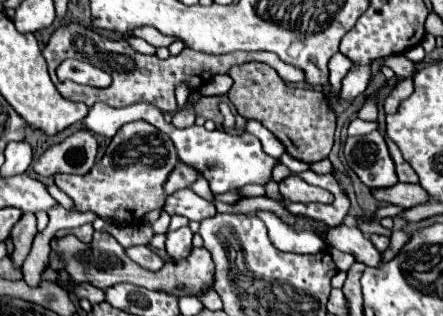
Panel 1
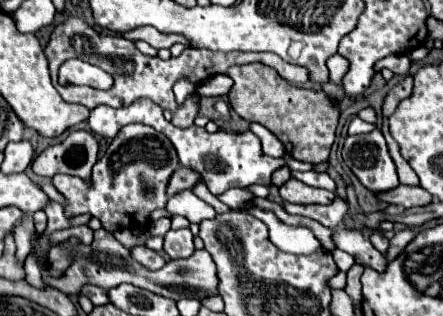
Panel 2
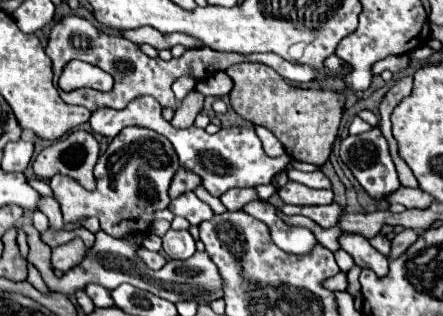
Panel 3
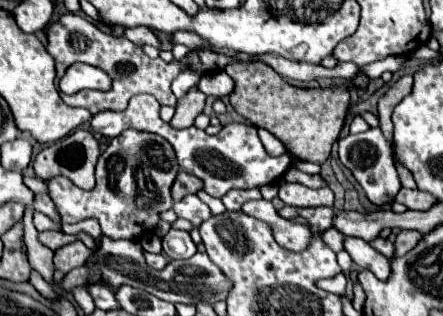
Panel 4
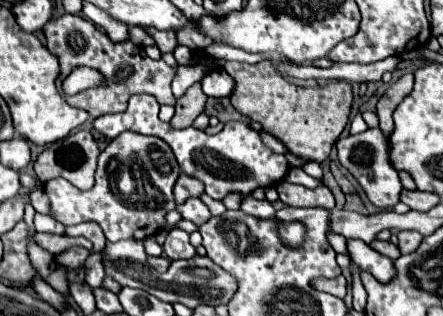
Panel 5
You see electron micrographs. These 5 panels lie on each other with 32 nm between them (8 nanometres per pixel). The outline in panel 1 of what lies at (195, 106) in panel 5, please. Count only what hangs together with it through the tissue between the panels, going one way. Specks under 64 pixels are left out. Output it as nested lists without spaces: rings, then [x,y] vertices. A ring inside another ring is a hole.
[[[188,102],[186,108],[180,108],[180,110],[174,114],[172,124],[178,126],[178,128],[186,128],[186,126],[192,126],[192,124],[194,124],[194,118],[196,118],[196,114],[194,114],[194,106]]]

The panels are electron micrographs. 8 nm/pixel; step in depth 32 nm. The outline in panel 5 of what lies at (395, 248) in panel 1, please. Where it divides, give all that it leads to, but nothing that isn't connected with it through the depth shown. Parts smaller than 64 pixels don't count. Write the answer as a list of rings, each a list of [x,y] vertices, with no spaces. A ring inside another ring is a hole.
[[[398,232],[400,234],[400,252],[402,254],[408,254],[408,252],[414,252],[420,242],[424,240],[424,236],[420,232]]]

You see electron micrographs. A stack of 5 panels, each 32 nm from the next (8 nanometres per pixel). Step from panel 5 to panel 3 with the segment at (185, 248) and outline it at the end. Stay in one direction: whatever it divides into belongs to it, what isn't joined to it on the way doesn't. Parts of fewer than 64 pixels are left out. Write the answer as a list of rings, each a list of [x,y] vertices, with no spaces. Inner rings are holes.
[[[168,230],[162,242],[162,248],[170,258],[190,258],[196,252],[196,242],[188,230]]]

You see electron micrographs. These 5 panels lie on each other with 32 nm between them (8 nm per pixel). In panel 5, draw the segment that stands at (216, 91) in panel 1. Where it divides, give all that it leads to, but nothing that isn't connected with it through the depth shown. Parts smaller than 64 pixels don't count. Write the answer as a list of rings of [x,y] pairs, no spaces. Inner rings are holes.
[[[214,68],[204,80],[202,80],[202,88],[206,96],[212,98],[224,98],[230,96],[234,90],[234,80],[228,76],[228,72],[224,72],[224,68]]]

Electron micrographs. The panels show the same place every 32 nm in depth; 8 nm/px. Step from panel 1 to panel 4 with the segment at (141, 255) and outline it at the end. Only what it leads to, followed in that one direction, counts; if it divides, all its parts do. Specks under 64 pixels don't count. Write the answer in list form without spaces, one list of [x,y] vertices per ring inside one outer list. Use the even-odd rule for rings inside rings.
[[[146,252],[146,264],[150,266],[150,268],[154,268],[154,270],[162,270],[170,260],[164,256],[164,254],[148,254]]]

